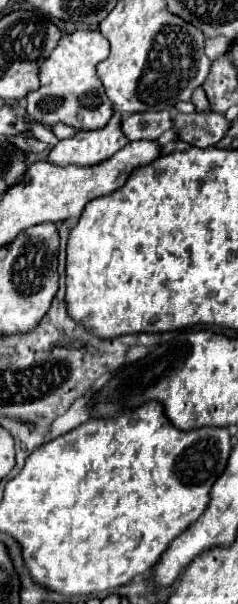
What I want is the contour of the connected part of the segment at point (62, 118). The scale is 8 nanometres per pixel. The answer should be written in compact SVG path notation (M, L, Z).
M76 30L64 34L50 58L40 66L40 88L26 96L28 114L46 126L66 124L78 130L104 128L112 116L112 108L96 76L96 64L106 60L108 52L110 44L98 30Z

